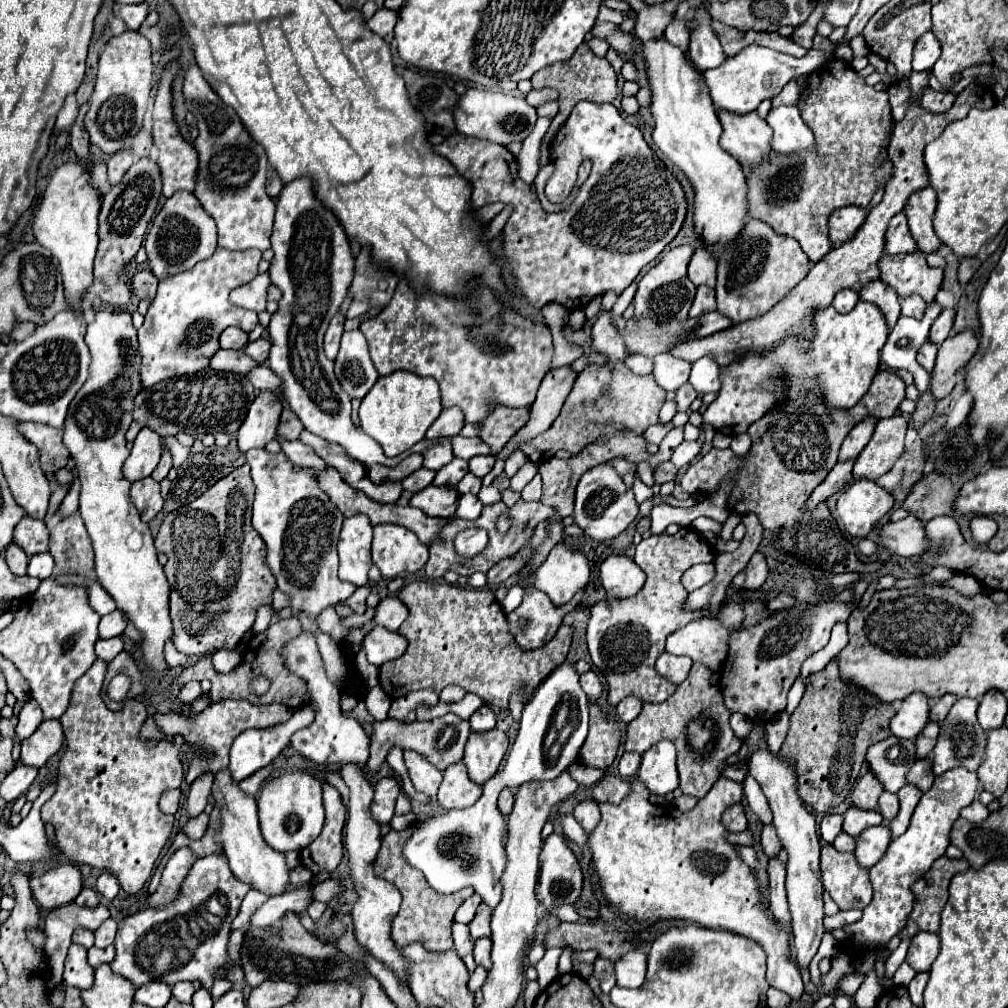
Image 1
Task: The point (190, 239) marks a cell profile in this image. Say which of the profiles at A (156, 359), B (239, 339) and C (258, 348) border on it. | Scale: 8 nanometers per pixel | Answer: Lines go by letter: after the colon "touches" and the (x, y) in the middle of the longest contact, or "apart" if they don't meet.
A: touches (190, 268)
B: apart
C: apart

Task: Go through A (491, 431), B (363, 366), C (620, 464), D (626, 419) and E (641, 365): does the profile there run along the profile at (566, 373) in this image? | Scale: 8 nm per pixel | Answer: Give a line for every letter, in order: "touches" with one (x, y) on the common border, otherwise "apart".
A: touches (516, 433)
B: touches (538, 387)
C: apart
D: touches (555, 418)
E: apart

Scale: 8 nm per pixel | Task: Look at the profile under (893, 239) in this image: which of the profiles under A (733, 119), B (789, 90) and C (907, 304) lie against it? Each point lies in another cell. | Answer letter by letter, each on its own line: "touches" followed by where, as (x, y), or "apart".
A: apart
B: apart
C: apart

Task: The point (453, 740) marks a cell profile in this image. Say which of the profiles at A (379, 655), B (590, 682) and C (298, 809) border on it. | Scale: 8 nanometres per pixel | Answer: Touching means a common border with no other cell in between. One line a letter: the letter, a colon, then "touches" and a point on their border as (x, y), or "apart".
A: apart
B: apart
C: apart

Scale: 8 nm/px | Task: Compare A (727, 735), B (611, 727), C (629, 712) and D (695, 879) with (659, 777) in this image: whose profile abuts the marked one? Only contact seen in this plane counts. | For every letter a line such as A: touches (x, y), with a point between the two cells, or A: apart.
A: touches (675, 755)
B: apart
C: apart
D: touches (644, 784)

